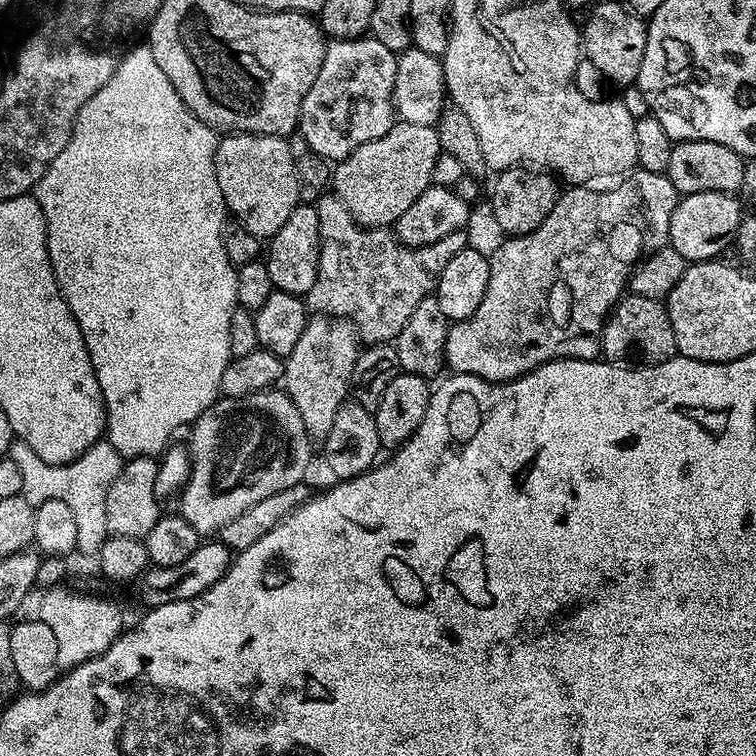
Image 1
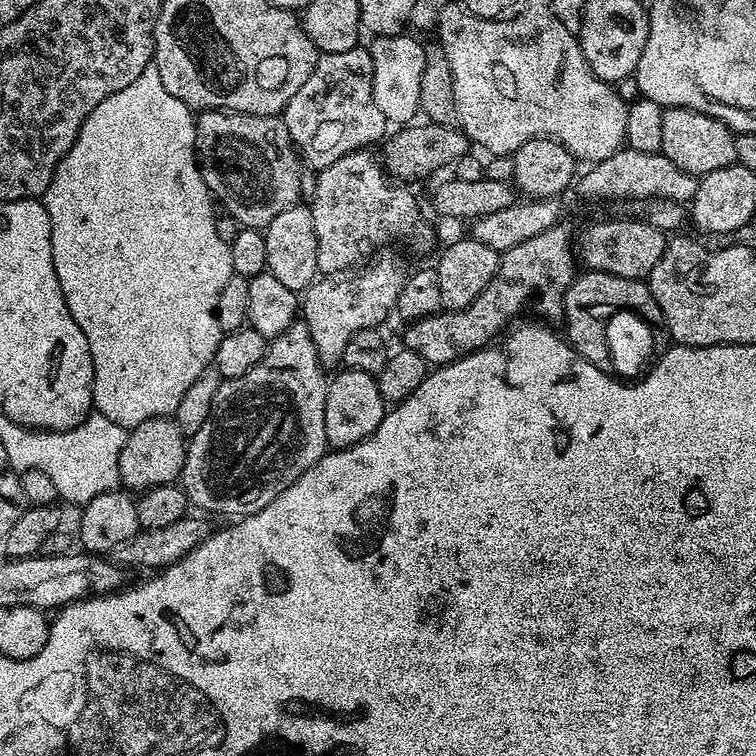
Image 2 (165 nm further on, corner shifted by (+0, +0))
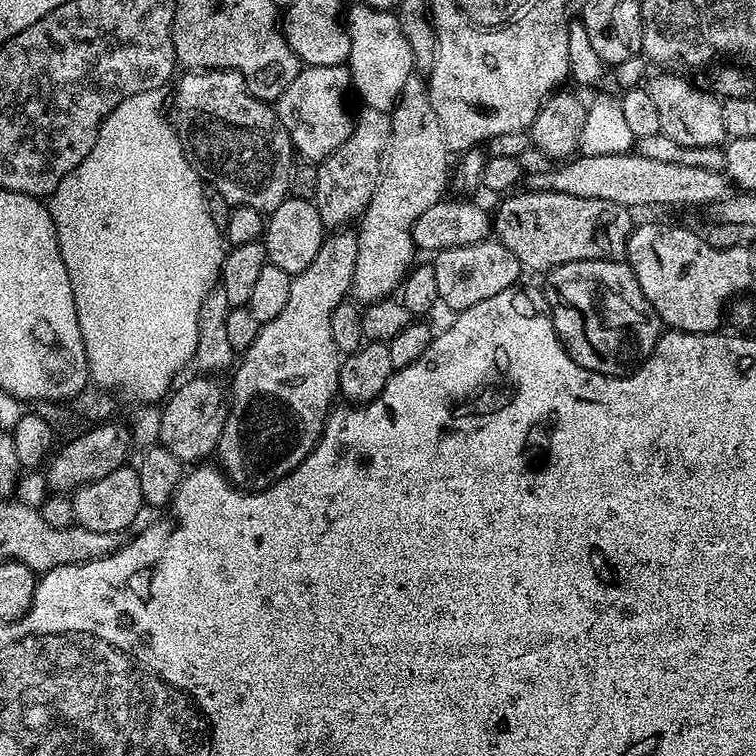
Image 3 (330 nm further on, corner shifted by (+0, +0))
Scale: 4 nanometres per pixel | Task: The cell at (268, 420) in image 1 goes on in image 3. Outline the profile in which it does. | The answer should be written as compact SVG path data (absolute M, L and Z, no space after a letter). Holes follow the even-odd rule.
M336 230L331 234L325 235L318 254L314 254L314 262L310 262L310 266L306 266L306 270L302 270L298 275L292 277L290 298L287 300L282 314L278 314L278 318L274 318L270 322L261 324L258 338L254 338L254 342L250 347L243 349L242 355L235 365L234 371L236 370L236 373L232 376L232 388L230 384L228 417L222 426L222 434L218 438L218 446L214 456L215 459L220 459L218 467L224 473L228 483L237 489L246 492L258 492L261 488L269 488L271 484L277 484L284 476L292 473L308 457L312 447L320 440L320 432L324 429L326 413L334 404L332 395L335 397L340 387L340 361L342 354L334 346L334 338L330 338L330 314L334 314L336 307L349 295L352 279L354 278L354 262L358 262L358 238L356 237L356 232L352 230L350 232L344 231L348 230Z

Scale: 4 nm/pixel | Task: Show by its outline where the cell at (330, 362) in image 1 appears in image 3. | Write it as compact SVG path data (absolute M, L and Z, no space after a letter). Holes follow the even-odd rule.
M419 78L408 80L390 115L392 129L380 181L364 215L359 217L360 228L356 232L358 262L354 262L350 292L361 305L389 299L403 284L414 264L414 222L425 210L430 210L430 206L445 199L444 187L450 184L450 153L440 133L438 114L434 114L427 83Z

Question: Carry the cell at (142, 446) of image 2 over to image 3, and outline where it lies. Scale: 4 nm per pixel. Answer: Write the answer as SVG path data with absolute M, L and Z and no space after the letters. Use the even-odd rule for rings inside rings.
M196 374L180 389L177 387L163 401L160 408L160 439L159 443L174 458L178 458L185 466L196 466L207 456L211 457L218 446L218 438L222 434L222 426L228 417L228 400L226 388L208 374Z

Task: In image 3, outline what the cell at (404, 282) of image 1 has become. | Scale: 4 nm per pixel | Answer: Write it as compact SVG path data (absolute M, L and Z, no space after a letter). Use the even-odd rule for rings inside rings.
M367 106L361 107L361 109L361 112L357 111L355 113L350 138L346 138L346 142L342 142L342 146L338 146L338 150L334 150L334 154L330 154L325 160L319 161L318 164L318 190L314 203L325 229L328 230L339 229L341 226L347 225L344 224L347 220L353 219L352 221L355 221L363 216L366 206L380 181L382 161L385 159L386 149L390 142L392 117L388 112L374 110Z

